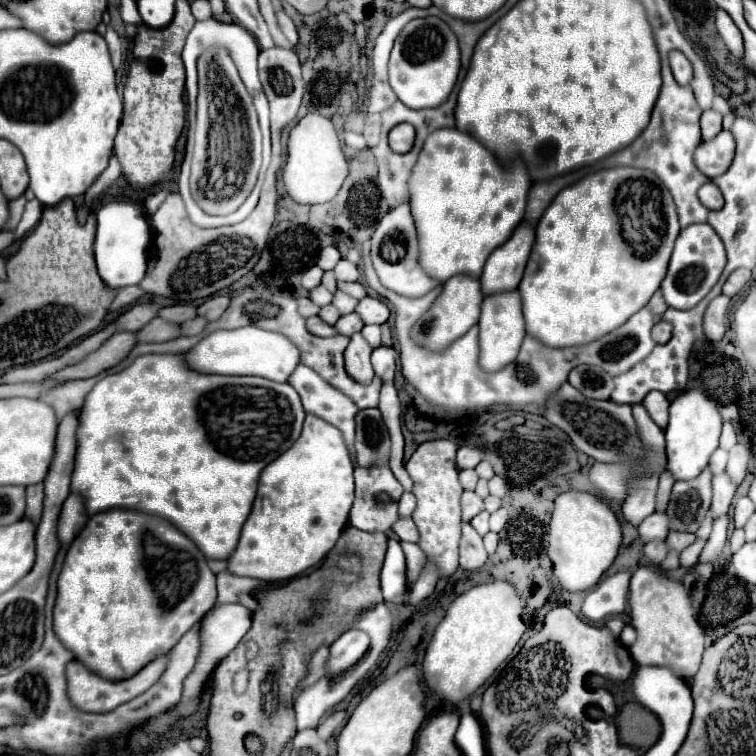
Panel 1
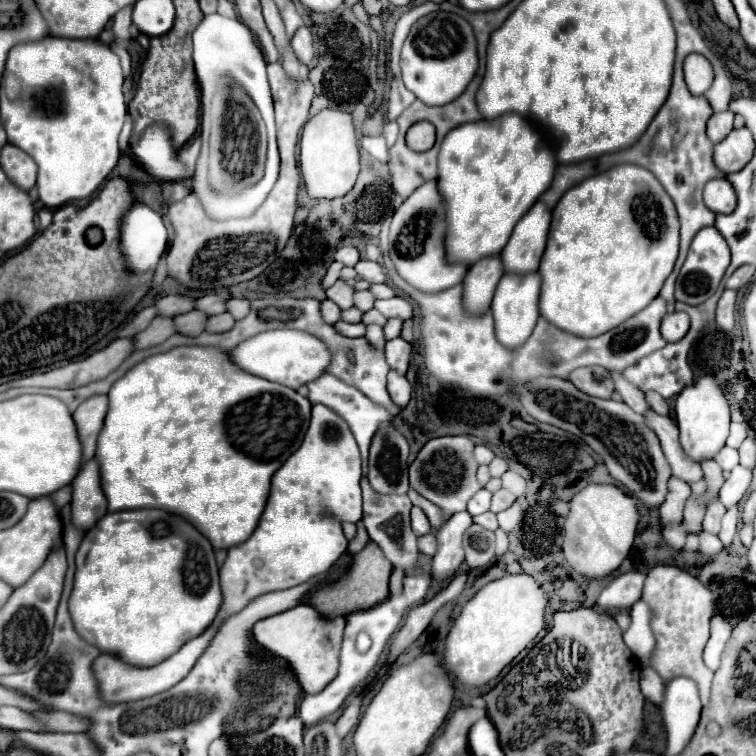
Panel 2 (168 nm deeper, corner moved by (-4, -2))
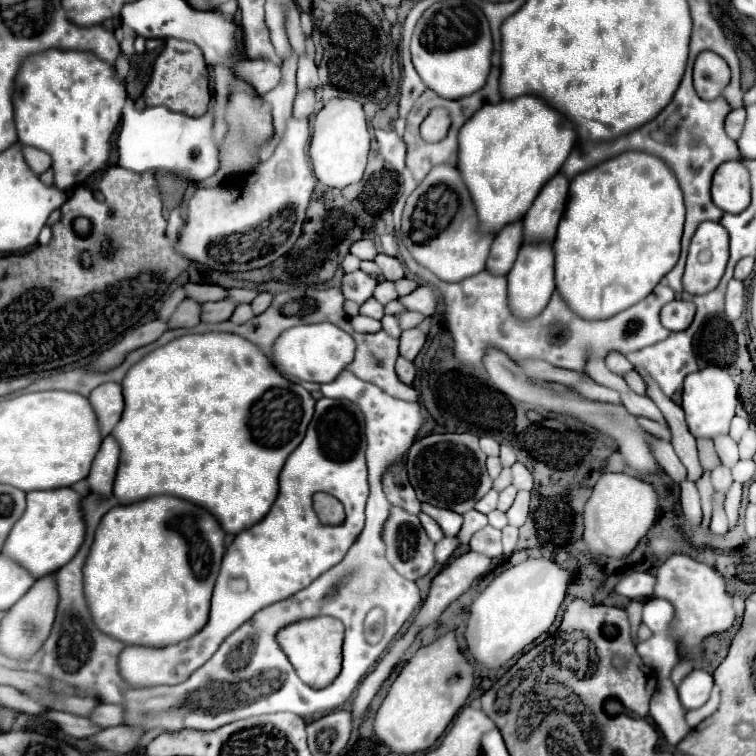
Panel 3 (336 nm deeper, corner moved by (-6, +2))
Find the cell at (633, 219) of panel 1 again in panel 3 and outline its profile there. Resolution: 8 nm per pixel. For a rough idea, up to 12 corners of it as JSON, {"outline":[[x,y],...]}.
{"outline":[[648,152],[570,182],[556,290],[586,320],[678,262],[682,188]]}

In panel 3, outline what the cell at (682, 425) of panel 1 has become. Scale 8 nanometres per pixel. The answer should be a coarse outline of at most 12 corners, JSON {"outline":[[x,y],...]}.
{"outline":[[724,368],[684,380],[682,408],[694,436],[728,434],[738,404]]}

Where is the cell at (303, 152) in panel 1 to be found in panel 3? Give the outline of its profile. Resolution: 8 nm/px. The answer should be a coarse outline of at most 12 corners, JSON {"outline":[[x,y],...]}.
{"outline":[[362,104],[316,114],[310,158],[330,188],[360,182],[372,134]]}

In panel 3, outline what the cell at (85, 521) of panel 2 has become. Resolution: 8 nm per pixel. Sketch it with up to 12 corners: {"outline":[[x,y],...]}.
{"outline":[[106,436],[88,482],[92,492],[110,496],[120,448]]}

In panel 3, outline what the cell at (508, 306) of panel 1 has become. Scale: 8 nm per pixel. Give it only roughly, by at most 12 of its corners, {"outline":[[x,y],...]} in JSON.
{"outline":[[524,244],[508,272],[510,308],[532,318],[554,292],[552,244]]}

